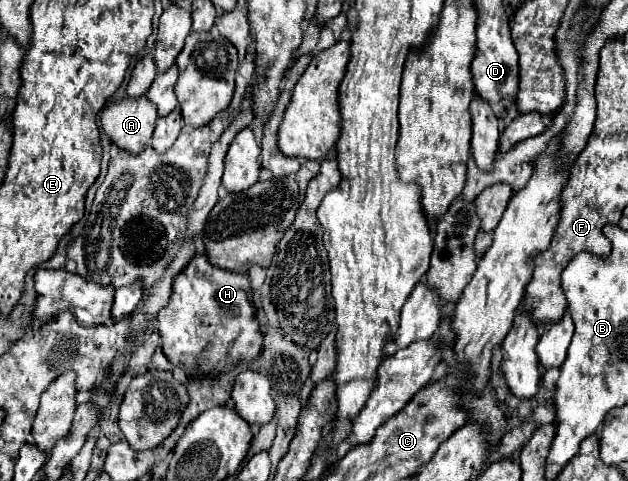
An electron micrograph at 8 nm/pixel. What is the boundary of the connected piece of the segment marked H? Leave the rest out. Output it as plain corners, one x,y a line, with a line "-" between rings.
194,255
190,263
174,277
172,297
158,313
158,331
162,337
162,351
172,365
182,363
188,375
202,373
226,373
240,361
250,361
262,351
262,331
256,321
256,307
252,303
252,291
248,277
228,269
220,269
208,261
206,255

